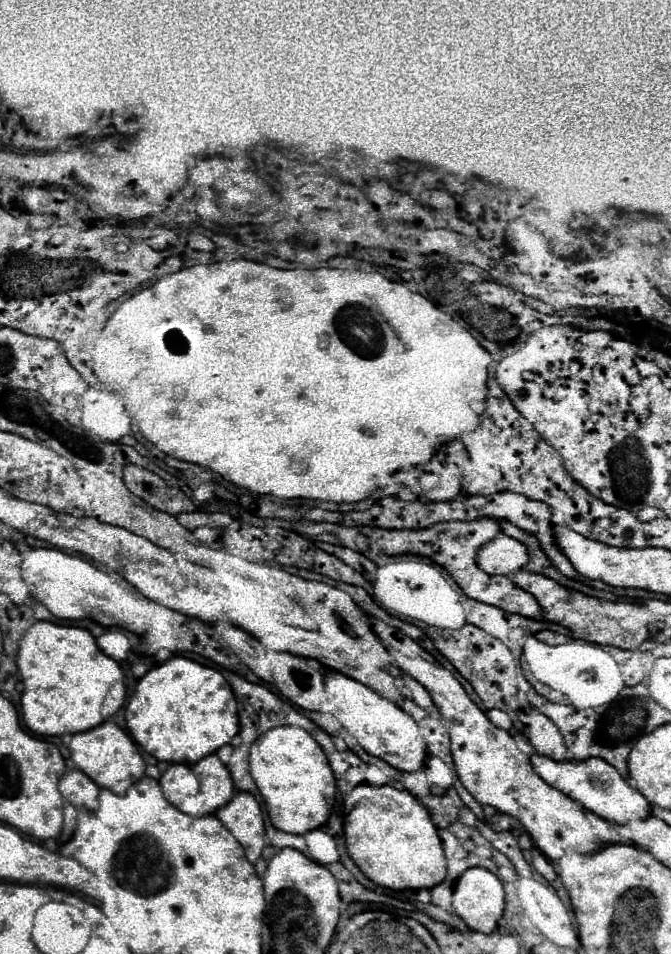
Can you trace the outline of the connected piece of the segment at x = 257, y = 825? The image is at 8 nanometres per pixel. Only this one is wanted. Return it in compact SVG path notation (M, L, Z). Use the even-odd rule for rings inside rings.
M238 793L226 807L216 811L216 819L236 837L246 859L256 865L264 847L264 823L254 797L250 793Z

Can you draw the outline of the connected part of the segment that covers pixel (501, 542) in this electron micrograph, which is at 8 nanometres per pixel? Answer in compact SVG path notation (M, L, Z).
M498 533L494 539L488 541L484 547L476 551L476 567L484 571L486 575L512 575L520 567L526 565L528 555L524 551L524 545Z

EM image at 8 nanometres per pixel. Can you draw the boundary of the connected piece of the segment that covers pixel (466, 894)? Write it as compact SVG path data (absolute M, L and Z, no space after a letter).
M474 867L468 869L454 889L454 913L480 933L494 933L504 911L504 889L494 873Z

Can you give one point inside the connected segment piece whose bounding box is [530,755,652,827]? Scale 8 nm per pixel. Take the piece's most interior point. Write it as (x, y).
(594, 784)

